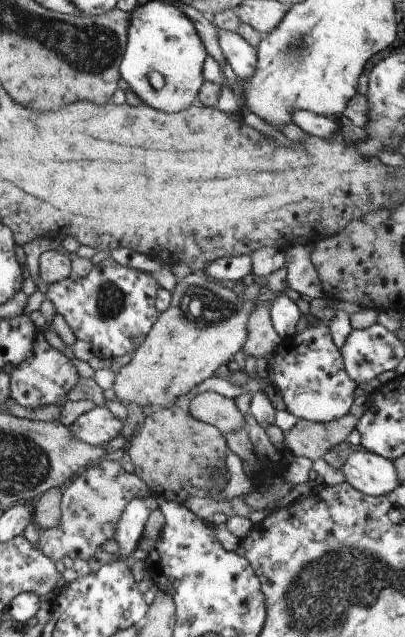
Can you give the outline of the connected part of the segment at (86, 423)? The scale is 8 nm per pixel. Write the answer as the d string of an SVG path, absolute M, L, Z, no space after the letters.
M106 405L98 406L92 411L88 411L88 413L79 417L78 421L75 421L69 428L72 430L74 437L77 437L80 441L85 441L87 444L93 446L106 446L108 441L116 439L118 435L122 435L126 439L123 435L124 426L124 420L116 417Z

